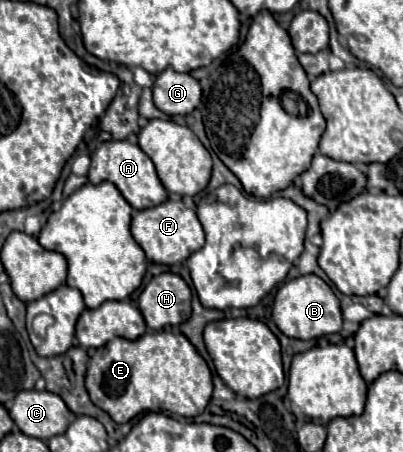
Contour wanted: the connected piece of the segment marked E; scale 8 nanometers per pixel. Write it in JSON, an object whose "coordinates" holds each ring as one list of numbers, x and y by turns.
{"coordinates":[[149,331,137,341,115,337,89,359,87,391,91,401,107,411,115,423,127,423,145,411,169,411,181,417,201,415,211,399,211,371,185,335]]}

